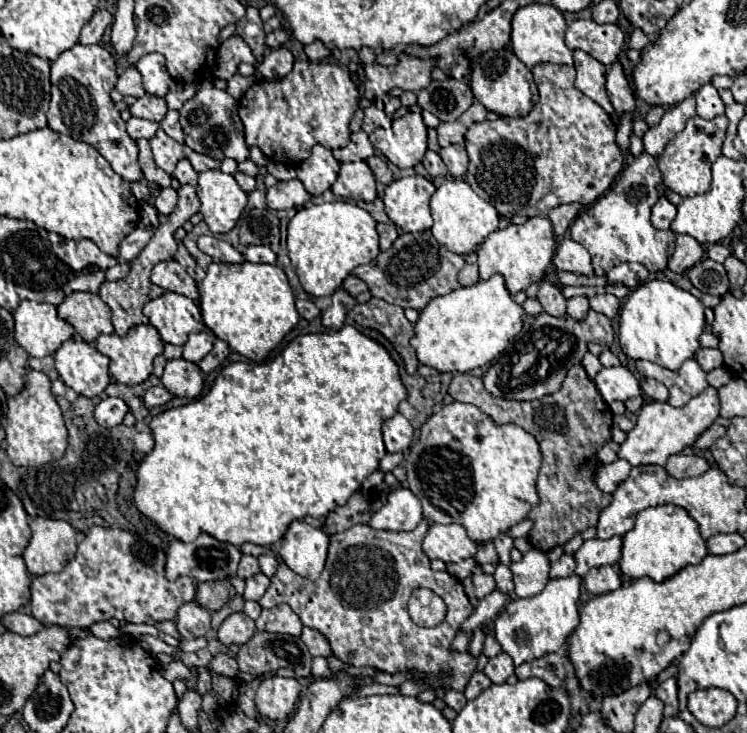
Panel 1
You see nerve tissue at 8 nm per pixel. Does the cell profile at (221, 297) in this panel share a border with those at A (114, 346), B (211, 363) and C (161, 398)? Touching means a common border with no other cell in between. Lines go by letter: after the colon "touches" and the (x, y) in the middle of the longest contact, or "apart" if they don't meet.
A: apart
B: touches (224, 341)
C: apart

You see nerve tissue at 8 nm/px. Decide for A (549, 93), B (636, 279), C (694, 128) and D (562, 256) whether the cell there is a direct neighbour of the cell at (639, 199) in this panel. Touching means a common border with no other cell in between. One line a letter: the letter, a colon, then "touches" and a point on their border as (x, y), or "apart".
A: touches (608, 188)
B: touches (629, 263)
C: touches (660, 173)
D: touches (587, 250)

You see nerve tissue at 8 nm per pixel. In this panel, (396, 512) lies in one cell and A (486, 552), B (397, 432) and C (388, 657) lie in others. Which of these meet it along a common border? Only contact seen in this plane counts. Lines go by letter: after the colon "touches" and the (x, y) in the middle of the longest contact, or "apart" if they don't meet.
A: apart
B: apart
C: touches (393, 530)

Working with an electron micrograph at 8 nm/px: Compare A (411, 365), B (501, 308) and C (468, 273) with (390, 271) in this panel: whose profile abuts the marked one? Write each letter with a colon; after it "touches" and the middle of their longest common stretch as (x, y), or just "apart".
A: touches (388, 302)
B: touches (437, 297)
C: touches (457, 273)

